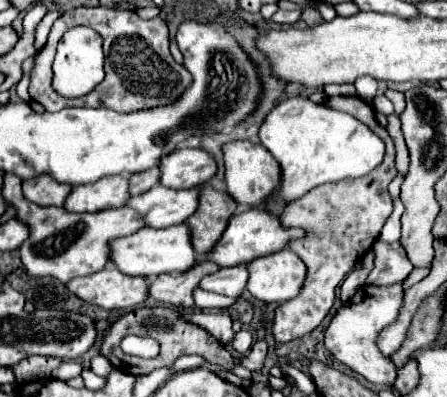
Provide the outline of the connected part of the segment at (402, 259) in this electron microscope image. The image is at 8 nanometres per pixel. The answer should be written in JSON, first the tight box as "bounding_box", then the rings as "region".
{"bounding_box":[368,240,412,286],"region":[[[378,240],[374,244],[376,262],[374,270],[368,276],[368,284],[372,286],[392,286],[402,282],[412,272],[412,262],[408,262],[408,256],[404,254],[404,248],[400,242],[382,242]]]}

